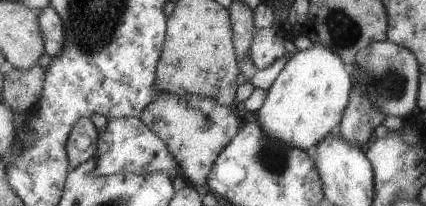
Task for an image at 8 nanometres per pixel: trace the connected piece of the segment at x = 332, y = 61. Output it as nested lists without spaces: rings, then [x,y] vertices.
[[[324,45],[297,51],[266,90],[261,106],[254,112],[262,132],[277,142],[305,151],[337,129],[352,89],[350,68],[343,58]]]

